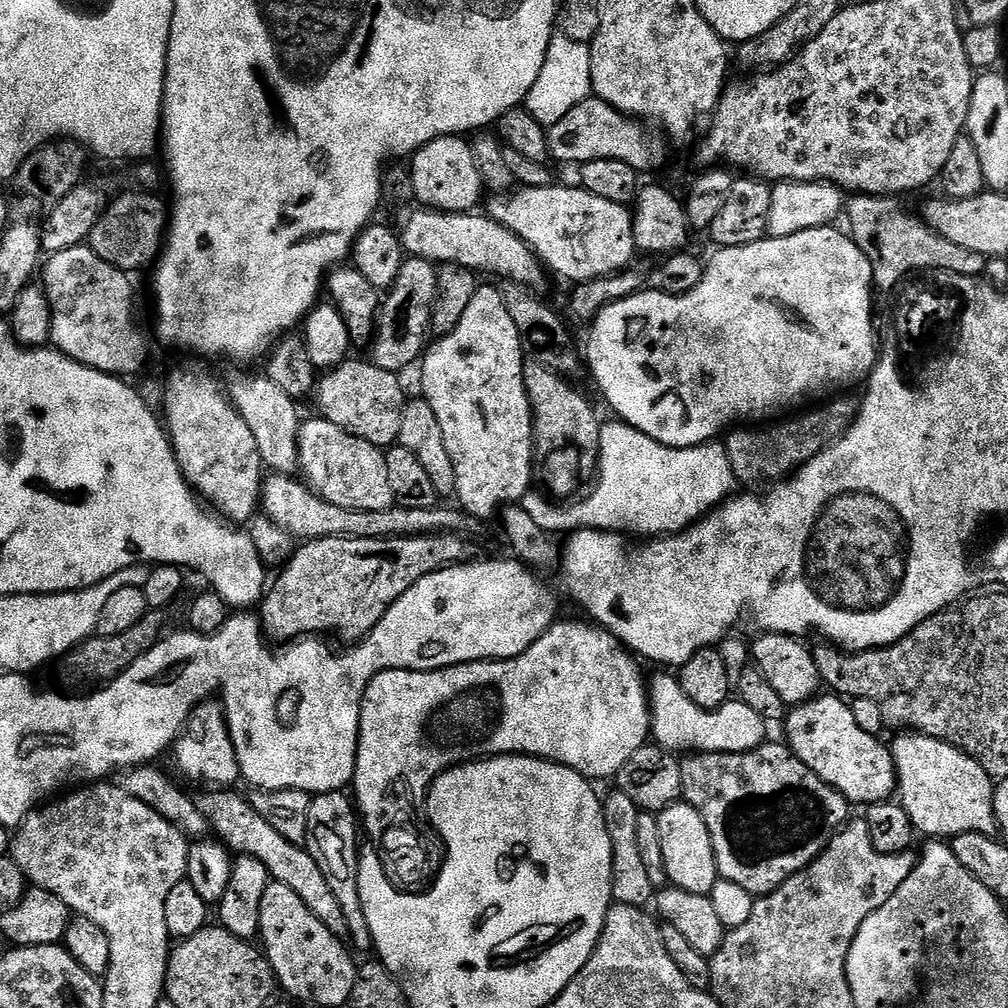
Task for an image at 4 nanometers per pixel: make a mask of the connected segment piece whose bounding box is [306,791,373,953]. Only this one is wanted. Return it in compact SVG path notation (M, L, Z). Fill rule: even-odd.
M322 792L311 797L308 810L308 852L318 862L318 870L322 870L326 883L330 885L330 894L338 898L338 906L342 906L342 915L348 927L347 939L352 940L351 947L357 953L373 951L370 926L366 922L366 914L362 910L362 898L358 894L358 866L360 865L361 845L356 844L356 828L358 832L358 809L351 795L339 792Z

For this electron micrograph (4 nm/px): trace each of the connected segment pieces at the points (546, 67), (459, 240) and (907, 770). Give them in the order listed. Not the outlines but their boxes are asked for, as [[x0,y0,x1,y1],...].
[[523,34,593,126],[398,207,546,286],[891,731,998,838]]

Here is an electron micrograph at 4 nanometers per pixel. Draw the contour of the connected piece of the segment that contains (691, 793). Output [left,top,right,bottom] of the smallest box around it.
[680,743,850,897]

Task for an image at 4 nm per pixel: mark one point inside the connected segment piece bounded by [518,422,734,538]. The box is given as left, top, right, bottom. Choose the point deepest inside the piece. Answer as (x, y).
(642, 486)

